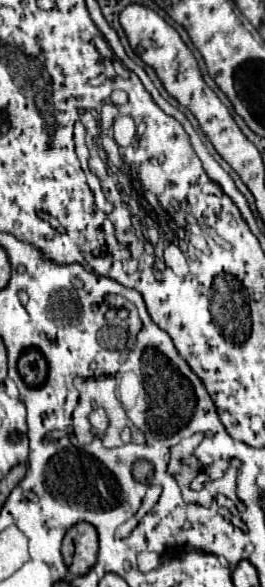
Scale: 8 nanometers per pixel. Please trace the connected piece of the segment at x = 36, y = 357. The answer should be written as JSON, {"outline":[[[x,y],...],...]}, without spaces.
{"outline":[[[27,350],[19,358],[19,374],[27,386],[39,388],[47,380],[47,362],[39,350]]]}

